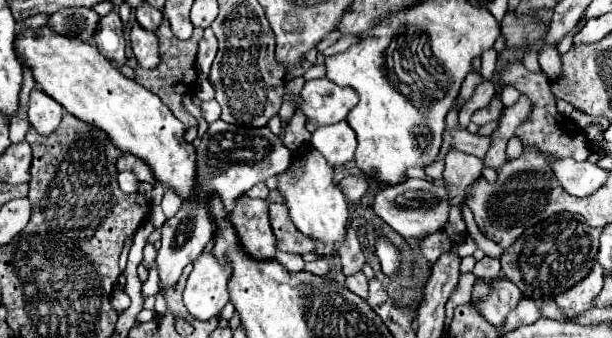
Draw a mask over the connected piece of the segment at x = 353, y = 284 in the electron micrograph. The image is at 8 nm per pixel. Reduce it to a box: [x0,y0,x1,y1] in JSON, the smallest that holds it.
[346,272,368,298]

